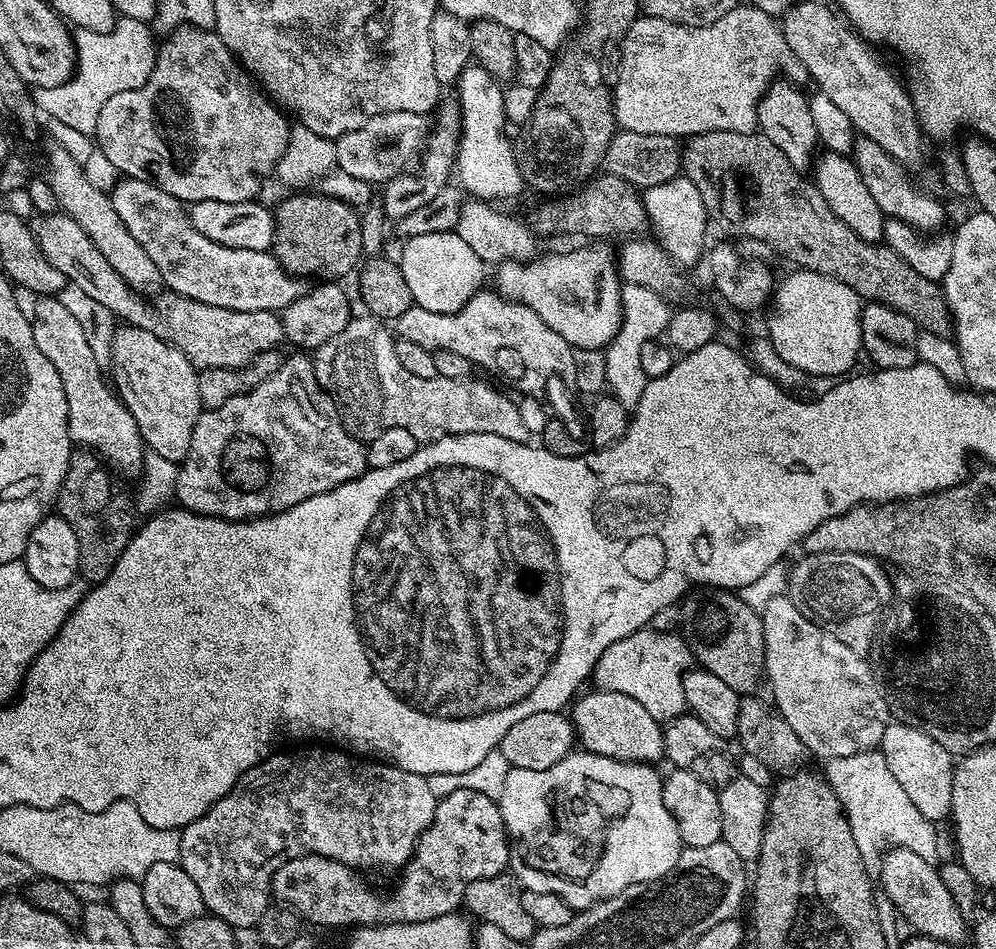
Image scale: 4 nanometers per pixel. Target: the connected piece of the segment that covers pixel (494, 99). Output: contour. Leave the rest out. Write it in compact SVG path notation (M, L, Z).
M469 64L464 68L456 83L460 107L460 138L456 152L456 178L461 189L473 199L489 202L508 200L525 191L514 155L513 141L508 140L508 123L504 112L504 90L501 83L493 78L484 67Z

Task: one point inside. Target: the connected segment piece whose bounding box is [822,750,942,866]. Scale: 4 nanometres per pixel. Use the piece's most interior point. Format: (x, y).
(880, 813)

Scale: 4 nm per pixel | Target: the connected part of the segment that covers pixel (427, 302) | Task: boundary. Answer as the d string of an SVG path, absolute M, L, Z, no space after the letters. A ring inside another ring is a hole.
M454 230L450 232L439 232L438 234L418 234L409 236L403 241L404 249L398 255L398 263L402 270L402 278L406 278L406 286L410 286L412 303L417 308L434 310L435 312L456 312L476 292L481 291L484 280L486 263L482 258L474 254L470 246L459 237Z

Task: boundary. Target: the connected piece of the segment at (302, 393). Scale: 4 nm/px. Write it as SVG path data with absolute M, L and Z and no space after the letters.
M304 354L296 355L300 356L292 356L289 360L288 357L281 359L278 370L274 370L274 374L270 374L270 378L266 378L258 386L243 392L240 396L230 398L222 406L209 408L200 413L197 424L194 426L193 438L190 440L189 452L185 454L184 460L179 465L174 495L179 507L187 508L188 511L196 512L200 516L217 516L223 520L255 520L262 516L273 516L275 512L285 512L287 508L298 506L298 502L306 502L306 498L314 498L318 494L334 490L346 482L358 479L368 471L367 447L345 428L341 409L316 380L312 360L304 357L307 356Z

